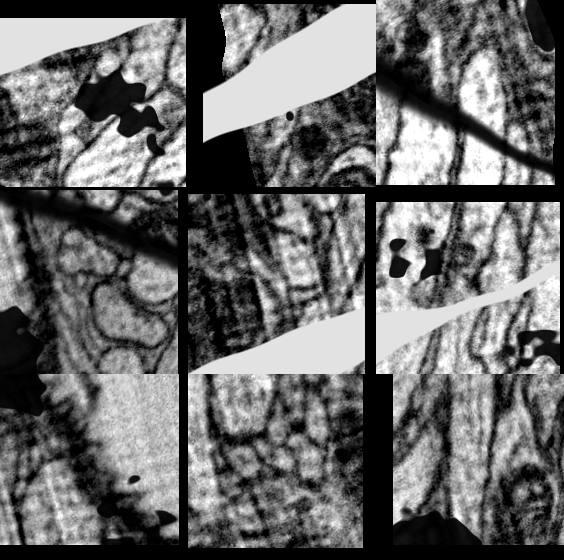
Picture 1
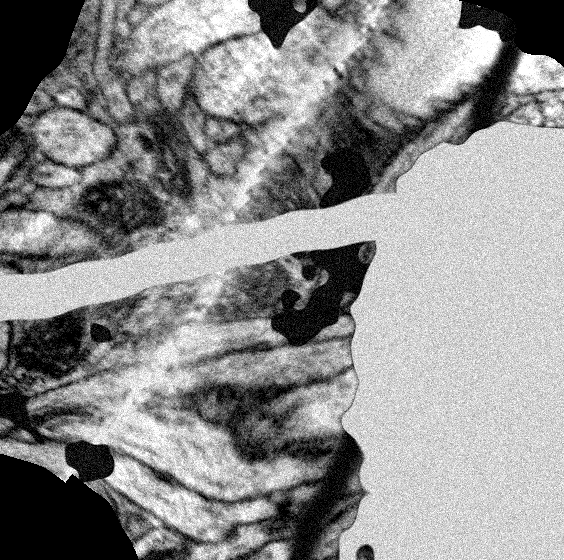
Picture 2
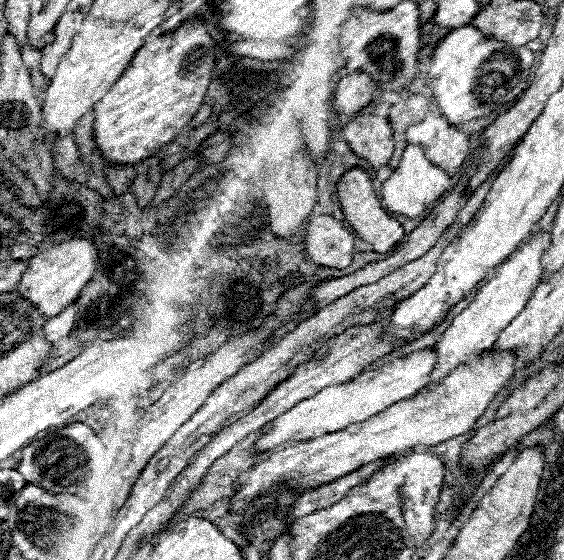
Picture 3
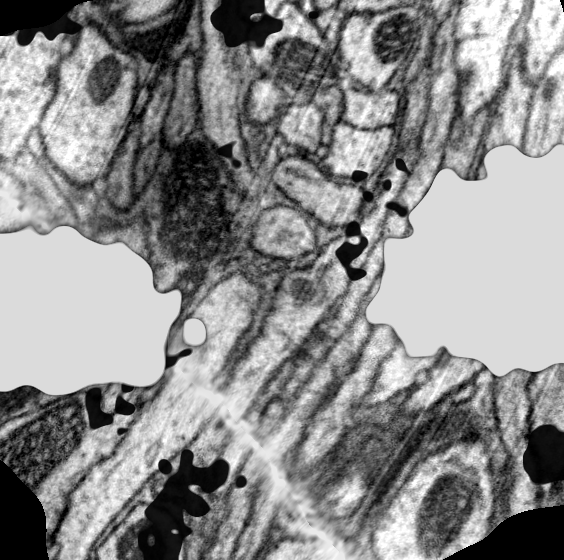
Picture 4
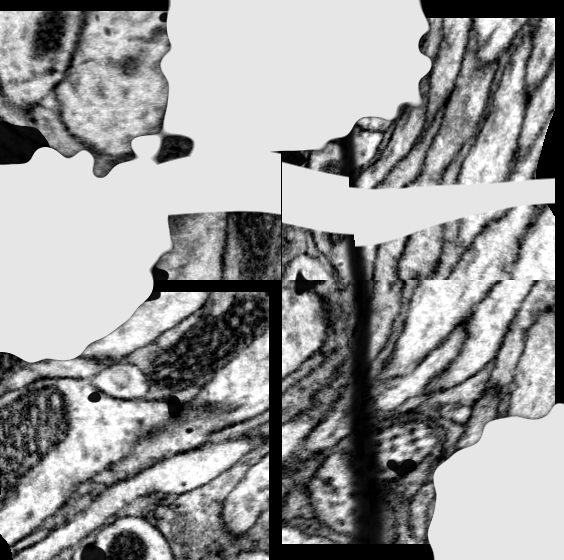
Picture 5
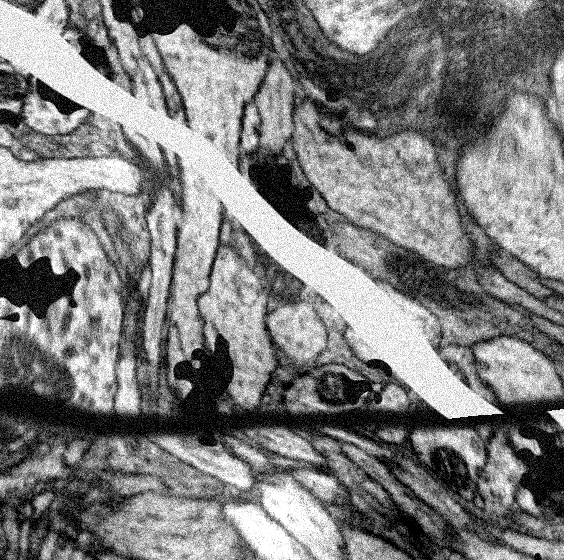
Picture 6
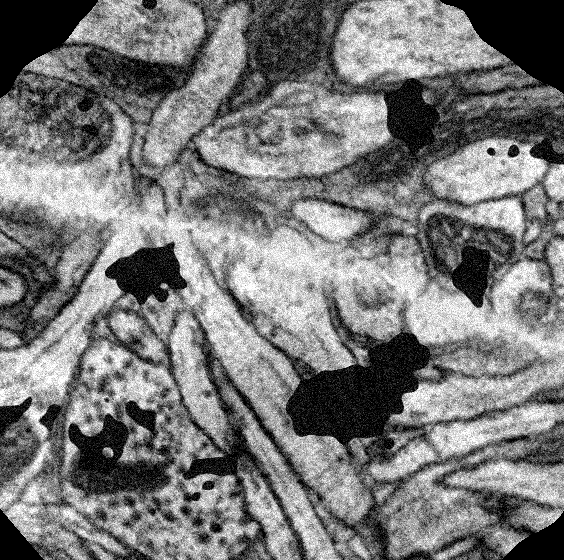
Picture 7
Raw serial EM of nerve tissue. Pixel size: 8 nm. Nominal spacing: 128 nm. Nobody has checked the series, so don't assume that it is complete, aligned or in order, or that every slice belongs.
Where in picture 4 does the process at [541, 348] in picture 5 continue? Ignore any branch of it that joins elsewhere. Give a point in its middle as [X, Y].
[557, 406]

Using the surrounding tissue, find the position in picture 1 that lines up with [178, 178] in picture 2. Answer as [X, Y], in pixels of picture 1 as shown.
[300, 486]

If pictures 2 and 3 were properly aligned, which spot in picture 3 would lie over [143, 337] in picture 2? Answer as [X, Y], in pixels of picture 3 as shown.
[185, 357]

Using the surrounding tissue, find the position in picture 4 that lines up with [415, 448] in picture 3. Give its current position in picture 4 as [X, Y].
[458, 397]

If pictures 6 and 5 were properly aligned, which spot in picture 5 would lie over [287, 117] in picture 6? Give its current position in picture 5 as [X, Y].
[117, 347]

